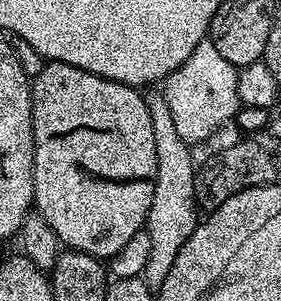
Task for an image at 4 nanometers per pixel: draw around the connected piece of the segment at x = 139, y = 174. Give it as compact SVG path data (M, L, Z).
M52 61L32 76L31 86L36 210L66 248L108 261L144 228L151 209L157 158L146 96L138 88Z

